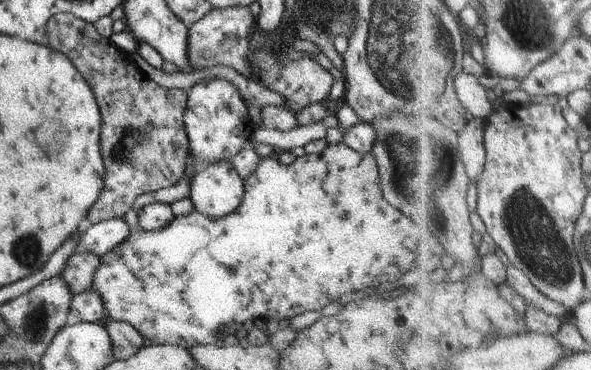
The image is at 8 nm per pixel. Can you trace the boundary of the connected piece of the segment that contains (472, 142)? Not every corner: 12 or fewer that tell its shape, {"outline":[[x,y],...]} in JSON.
{"outline":[[472,118],[459,131],[458,150],[473,183],[487,160],[485,125]]}

